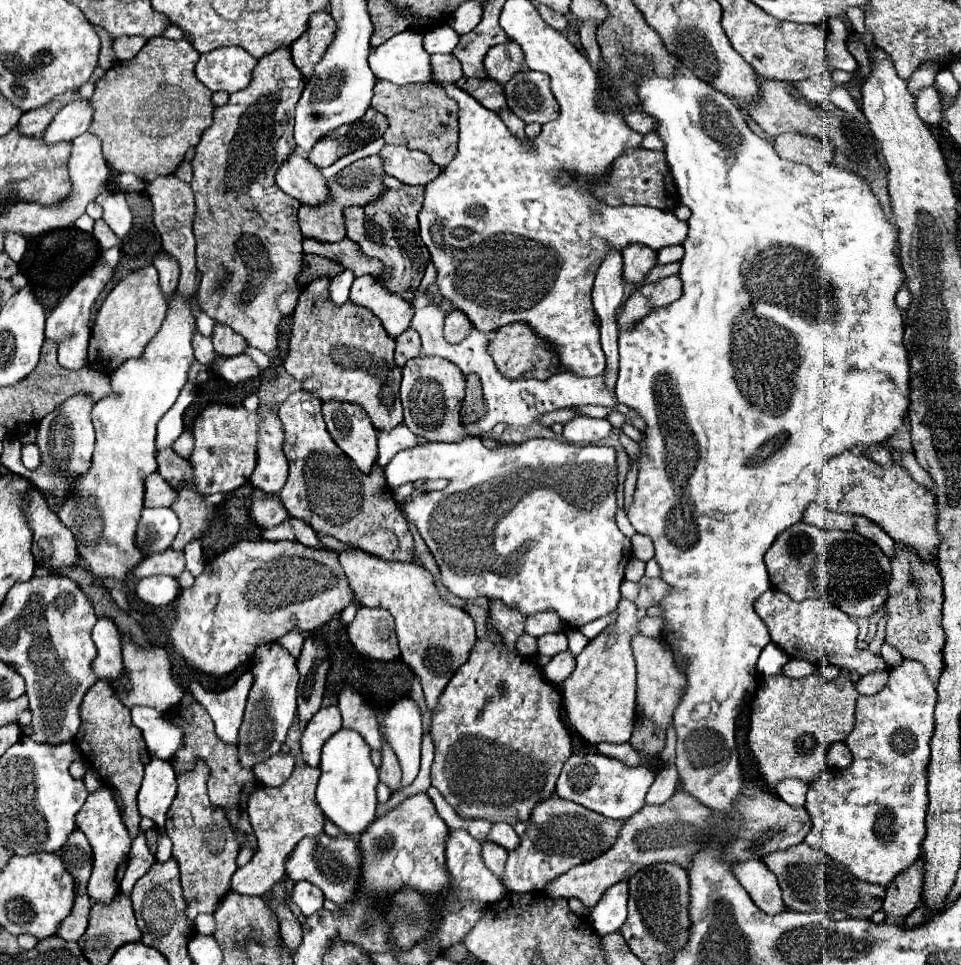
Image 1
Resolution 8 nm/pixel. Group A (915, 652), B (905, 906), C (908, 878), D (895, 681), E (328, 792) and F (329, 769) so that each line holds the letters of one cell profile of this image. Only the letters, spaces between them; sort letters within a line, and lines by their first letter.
A
B C
D
E F

